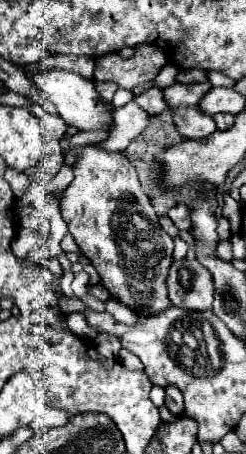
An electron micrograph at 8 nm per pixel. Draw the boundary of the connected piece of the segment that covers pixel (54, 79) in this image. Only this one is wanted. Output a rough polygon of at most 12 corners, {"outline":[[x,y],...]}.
{"outline":[[45,69],[37,87],[79,131],[115,127],[91,79]]}

